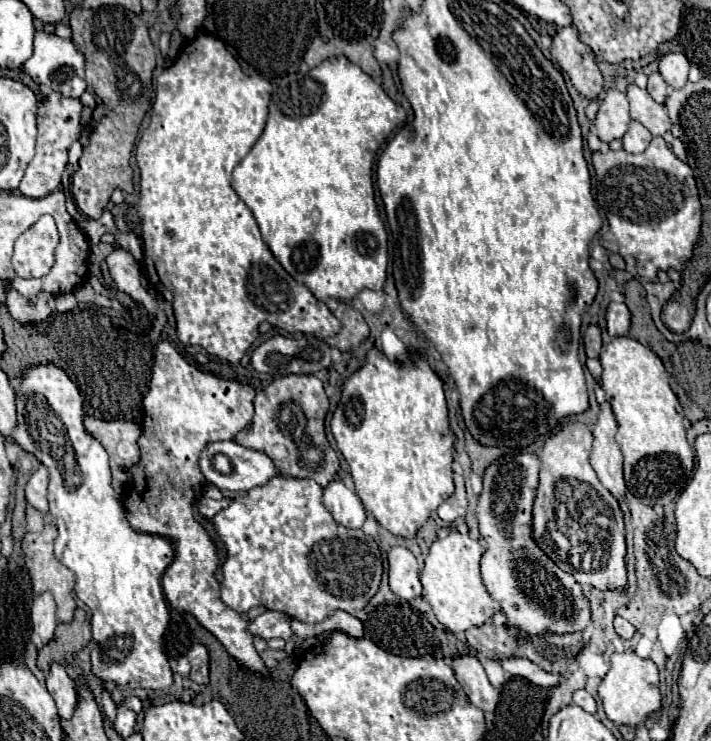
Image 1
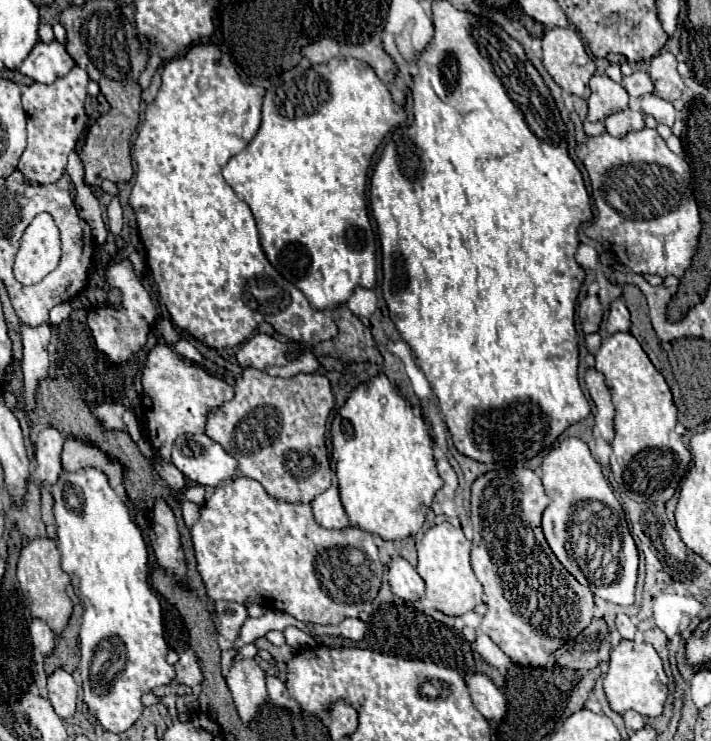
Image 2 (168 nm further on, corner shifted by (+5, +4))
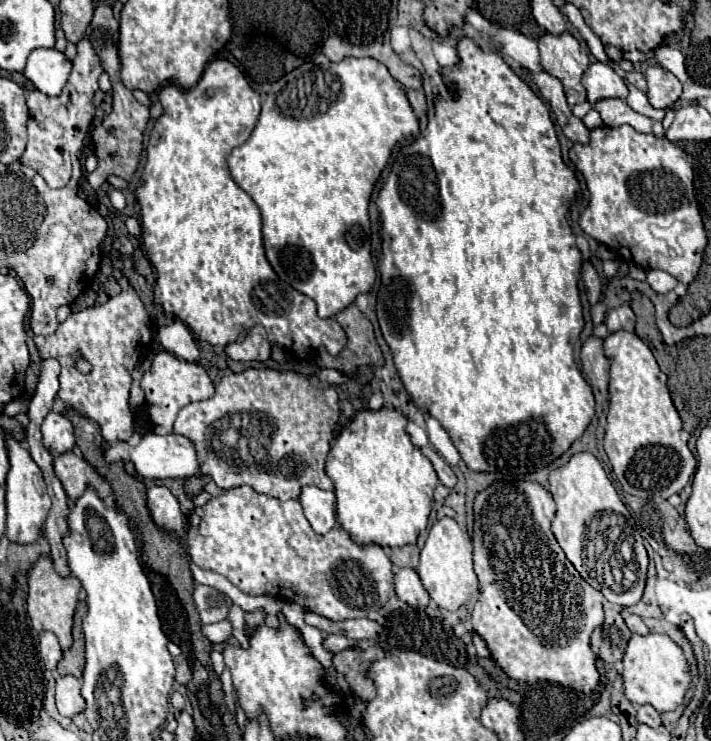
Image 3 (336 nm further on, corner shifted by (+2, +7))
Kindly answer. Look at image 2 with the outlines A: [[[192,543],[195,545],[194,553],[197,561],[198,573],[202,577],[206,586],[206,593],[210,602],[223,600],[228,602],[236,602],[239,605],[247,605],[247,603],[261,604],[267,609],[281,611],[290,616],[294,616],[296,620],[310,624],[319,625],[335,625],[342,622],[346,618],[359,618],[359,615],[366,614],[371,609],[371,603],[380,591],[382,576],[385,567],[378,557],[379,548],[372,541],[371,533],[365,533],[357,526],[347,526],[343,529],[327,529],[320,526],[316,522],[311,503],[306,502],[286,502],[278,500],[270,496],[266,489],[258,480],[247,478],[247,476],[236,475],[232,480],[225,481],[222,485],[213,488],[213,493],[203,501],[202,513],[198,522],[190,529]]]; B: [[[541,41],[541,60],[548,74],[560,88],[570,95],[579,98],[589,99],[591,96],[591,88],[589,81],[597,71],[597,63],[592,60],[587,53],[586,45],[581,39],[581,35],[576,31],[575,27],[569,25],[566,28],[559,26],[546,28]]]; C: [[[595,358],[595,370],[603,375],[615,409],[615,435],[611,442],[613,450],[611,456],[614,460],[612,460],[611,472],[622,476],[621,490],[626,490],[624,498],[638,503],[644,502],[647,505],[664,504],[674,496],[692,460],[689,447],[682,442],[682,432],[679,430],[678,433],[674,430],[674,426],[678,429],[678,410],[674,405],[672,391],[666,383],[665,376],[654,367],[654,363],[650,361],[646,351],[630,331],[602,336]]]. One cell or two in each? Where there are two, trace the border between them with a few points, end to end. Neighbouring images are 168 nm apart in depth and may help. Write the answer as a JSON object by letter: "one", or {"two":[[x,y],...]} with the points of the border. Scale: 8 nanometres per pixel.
{"A":"one","B":"one","C":"one"}

